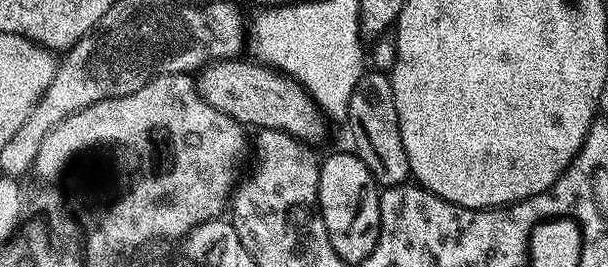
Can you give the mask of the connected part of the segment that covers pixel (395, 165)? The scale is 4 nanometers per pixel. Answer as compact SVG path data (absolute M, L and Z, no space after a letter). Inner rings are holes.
M366 72L361 75L359 84L355 84L355 92L351 92L347 123L353 133L355 152L367 164L367 168L373 173L378 187L400 186L410 177L409 161L407 160L407 148L403 148L403 136L399 132L399 112L395 112L395 92L390 75L385 72Z

